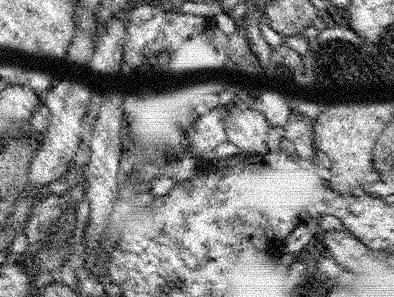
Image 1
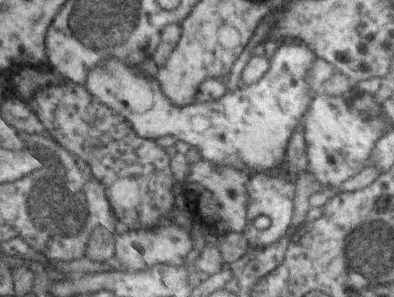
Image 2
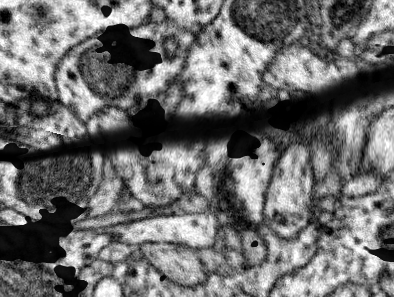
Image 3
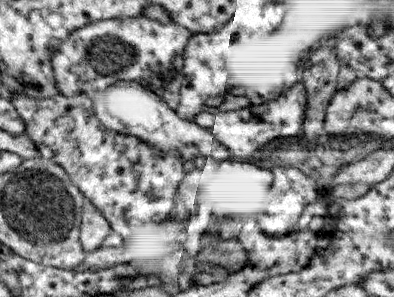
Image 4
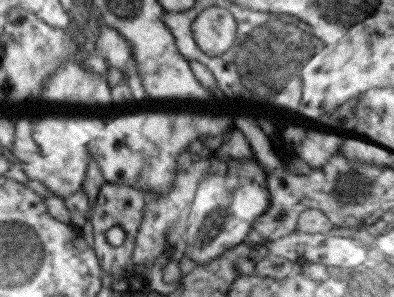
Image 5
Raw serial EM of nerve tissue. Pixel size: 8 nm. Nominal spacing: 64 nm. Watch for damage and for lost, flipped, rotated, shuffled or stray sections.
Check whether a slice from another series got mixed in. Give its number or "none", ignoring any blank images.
1

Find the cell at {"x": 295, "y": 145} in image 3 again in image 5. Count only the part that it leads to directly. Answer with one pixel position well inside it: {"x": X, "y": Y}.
{"x": 113, "y": 205}

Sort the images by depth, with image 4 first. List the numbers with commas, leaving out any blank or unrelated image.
4, 3, 2, 5

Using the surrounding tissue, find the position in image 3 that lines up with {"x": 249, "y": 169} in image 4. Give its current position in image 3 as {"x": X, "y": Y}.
{"x": 267, "y": 147}

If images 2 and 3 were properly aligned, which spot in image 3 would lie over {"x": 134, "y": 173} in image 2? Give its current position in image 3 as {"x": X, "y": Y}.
{"x": 163, "y": 156}

